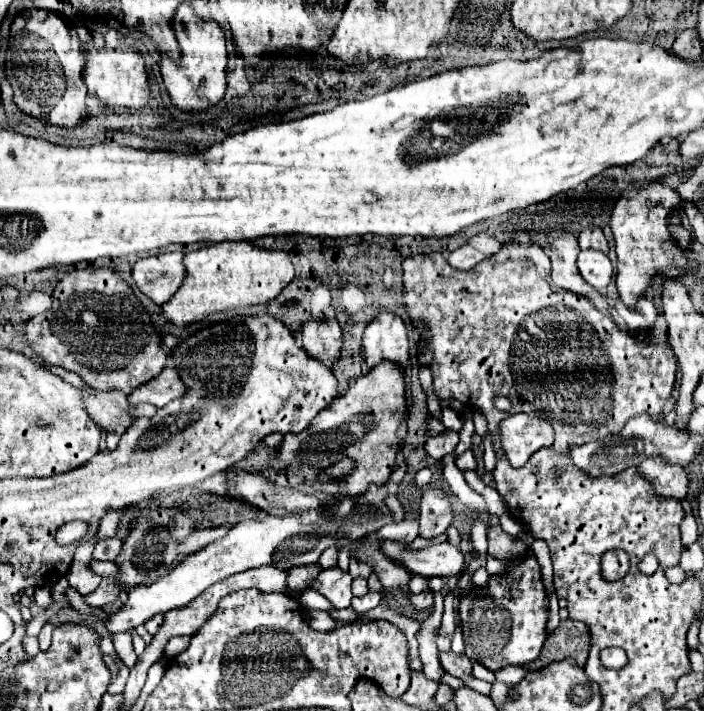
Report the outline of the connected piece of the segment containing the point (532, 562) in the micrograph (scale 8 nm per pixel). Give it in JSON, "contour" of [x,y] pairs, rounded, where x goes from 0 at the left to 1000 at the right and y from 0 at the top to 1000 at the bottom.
{"contour":[[[750,774],[719,796],[719,807],[696,810],[690,824],[673,824],[653,841],[653,872],[662,923],[696,942],[716,937],[744,937],[764,925],[776,900],[781,844],[770,819],[761,782]]]}

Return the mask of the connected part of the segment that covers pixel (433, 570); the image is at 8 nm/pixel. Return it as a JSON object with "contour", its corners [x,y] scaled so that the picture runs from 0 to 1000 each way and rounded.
{"contour":[[[545,759],[540,765],[540,776],[551,788],[565,788],[577,799],[582,799],[594,810],[648,810],[659,799],[659,782],[651,768],[642,768],[636,762],[611,765],[597,774],[585,774],[580,762],[568,759]]]}

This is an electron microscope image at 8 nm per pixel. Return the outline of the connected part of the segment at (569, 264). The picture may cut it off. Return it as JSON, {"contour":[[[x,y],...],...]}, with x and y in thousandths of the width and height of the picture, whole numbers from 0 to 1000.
{"contour":[[[795,329],[793,335],[787,335],[787,340],[778,349],[787,399],[801,408],[835,416],[838,422],[844,422],[844,430],[849,430],[849,436],[866,439],[864,425],[858,425],[855,416],[821,383],[821,374],[818,374],[821,354],[824,354],[824,346],[815,329]]]}

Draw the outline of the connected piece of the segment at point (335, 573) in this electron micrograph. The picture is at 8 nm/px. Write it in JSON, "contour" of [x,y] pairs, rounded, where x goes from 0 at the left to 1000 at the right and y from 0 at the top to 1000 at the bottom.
{"contour":[[[480,796],[457,802],[443,819],[440,827],[452,830],[457,838],[463,838],[477,855],[494,855],[500,844],[500,810],[497,805],[483,802]]]}

